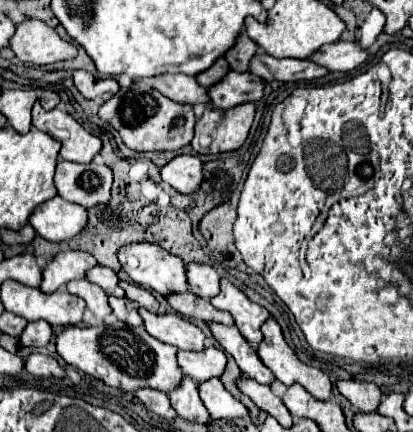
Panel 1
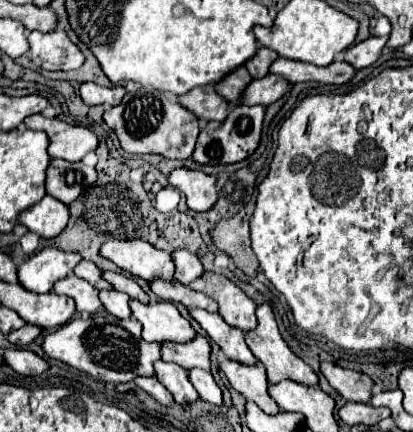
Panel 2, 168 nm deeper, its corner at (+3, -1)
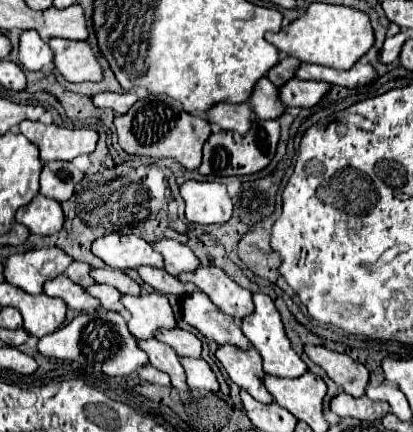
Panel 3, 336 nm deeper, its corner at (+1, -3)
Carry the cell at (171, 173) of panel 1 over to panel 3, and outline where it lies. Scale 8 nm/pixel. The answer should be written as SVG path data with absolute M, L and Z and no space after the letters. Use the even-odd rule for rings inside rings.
M195 182L181 184L181 196L185 200L185 218L193 224L225 224L233 216L233 202L227 194L227 186L219 182Z

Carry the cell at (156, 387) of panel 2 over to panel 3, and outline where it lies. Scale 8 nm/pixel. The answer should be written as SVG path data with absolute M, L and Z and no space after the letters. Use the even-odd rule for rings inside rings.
M145 364L145 366L141 366L141 368L137 370L137 374L139 374L139 376L143 378L143 380L151 382L151 384L161 384L161 386L169 386L169 376L167 376L165 372L161 372L161 370L153 368L151 364Z

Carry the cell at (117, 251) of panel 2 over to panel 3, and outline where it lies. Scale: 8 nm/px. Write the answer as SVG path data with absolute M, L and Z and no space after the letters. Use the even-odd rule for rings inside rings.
M107 234L93 242L91 252L107 266L117 270L139 268L143 264L161 268L161 254L143 238L135 234Z

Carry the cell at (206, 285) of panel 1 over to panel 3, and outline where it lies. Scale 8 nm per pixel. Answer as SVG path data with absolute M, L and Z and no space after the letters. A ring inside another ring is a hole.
M163 238L163 240L157 240L153 244L153 248L163 254L163 258L165 258L165 270L171 276L177 276L181 272L193 272L193 268L199 266L199 260L191 252L191 248L185 246L185 244L181 244L181 242L177 242L177 240Z

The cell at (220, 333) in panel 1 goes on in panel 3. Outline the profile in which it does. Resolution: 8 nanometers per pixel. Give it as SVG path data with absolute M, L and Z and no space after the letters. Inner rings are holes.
M197 290L181 300L183 320L199 330L205 338L215 340L217 344L237 344L239 348L247 348L249 340L241 332L239 324L233 316L223 314L215 304L207 300L207 296Z

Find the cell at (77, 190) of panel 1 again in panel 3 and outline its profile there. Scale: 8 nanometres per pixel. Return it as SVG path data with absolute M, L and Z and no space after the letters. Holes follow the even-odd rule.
M45 162L43 170L41 170L41 188L39 188L39 192L47 198L65 202L73 196L75 184L81 178L83 178L83 172L77 170L71 162Z

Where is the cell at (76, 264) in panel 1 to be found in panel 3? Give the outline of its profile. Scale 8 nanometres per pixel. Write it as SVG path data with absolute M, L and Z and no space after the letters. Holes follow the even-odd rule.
M41 248L41 250L27 250L11 254L5 260L3 276L9 284L29 292L29 294L41 294L43 284L59 274L65 272L65 268L73 260L65 256L59 248Z

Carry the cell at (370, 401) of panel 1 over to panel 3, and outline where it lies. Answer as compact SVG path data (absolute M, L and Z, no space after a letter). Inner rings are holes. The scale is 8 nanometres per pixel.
M307 344L305 346L305 354L317 364L321 366L327 376L347 394L351 396L363 396L365 394L365 386L369 382L369 370L355 362L351 356L335 352L331 348L325 346L315 346L315 344Z

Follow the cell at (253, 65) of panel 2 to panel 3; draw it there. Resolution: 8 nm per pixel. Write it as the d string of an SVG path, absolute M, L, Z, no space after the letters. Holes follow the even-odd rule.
M283 58L275 68L269 70L267 78L269 78L273 84L277 84L277 86L281 88L283 84L287 84L289 80L295 78L295 72L297 72L299 66L301 66L299 60L295 60L295 58Z

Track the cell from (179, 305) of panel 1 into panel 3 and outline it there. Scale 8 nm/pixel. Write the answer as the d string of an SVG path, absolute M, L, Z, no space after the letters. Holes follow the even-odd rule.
M139 266L137 268L139 276L143 278L143 282L147 282L149 286L153 286L157 292L161 294L175 294L179 298L187 296L189 292L195 292L197 288L191 282L181 282L175 276L171 276L169 272L165 272L163 268L153 268L153 266Z

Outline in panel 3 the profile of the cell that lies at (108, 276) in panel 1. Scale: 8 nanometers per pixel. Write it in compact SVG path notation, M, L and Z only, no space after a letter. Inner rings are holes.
M73 262L73 264L65 270L65 276L71 278L75 284L87 288L87 286L93 282L93 278L89 276L89 270L91 270L91 266L81 264L81 262Z

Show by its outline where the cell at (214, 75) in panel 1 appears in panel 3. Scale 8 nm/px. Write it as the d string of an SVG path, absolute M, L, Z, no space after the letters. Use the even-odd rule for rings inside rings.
M267 78L257 82L257 88L253 90L249 104L261 120L277 120L285 112L285 104L279 98L279 88L273 86Z

